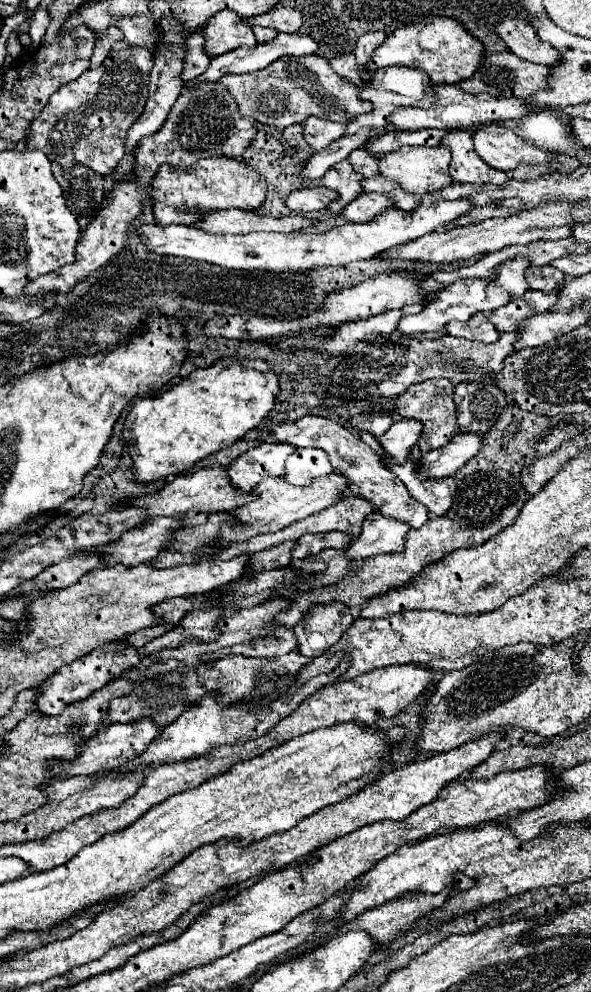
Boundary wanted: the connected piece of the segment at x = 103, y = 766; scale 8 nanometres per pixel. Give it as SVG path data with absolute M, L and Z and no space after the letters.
M142 719L138 723L114 723L108 727L102 727L102 731L94 735L94 739L86 739L86 743L82 743L82 755L78 755L74 763L50 763L50 767L58 771L58 777L94 775L94 773L112 771L122 767L122 763L128 763L130 759L134 759L134 755L142 755L142 751L146 751L148 743L154 741L158 733L160 729L150 719Z

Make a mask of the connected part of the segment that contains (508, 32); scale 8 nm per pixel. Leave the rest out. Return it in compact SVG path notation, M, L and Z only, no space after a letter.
M504 19L502 23L498 23L496 33L520 59L548 67L556 67L562 59L556 47L550 47L550 43L542 43L536 31L528 23L522 23L518 19Z

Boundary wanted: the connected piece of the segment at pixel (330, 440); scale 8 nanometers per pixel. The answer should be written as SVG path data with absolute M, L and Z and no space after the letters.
M306 415L294 423L280 423L274 429L274 435L278 441L290 443L294 447L318 447L318 449L326 451L330 455L330 463L332 463L334 471L342 473L348 479L350 491L356 497L362 497L362 499L368 499L370 503L374 503L382 515L408 523L414 529L422 527L422 523L428 521L426 507L422 507L422 503L412 499L410 493L406 491L406 487L402 485L402 481L390 469L382 467L382 461L378 459L378 455L366 443L362 443L358 439L358 435L354 435L350 429L340 425L336 419Z

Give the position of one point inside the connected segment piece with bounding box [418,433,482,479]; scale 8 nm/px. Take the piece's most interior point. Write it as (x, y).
(443, 462)

